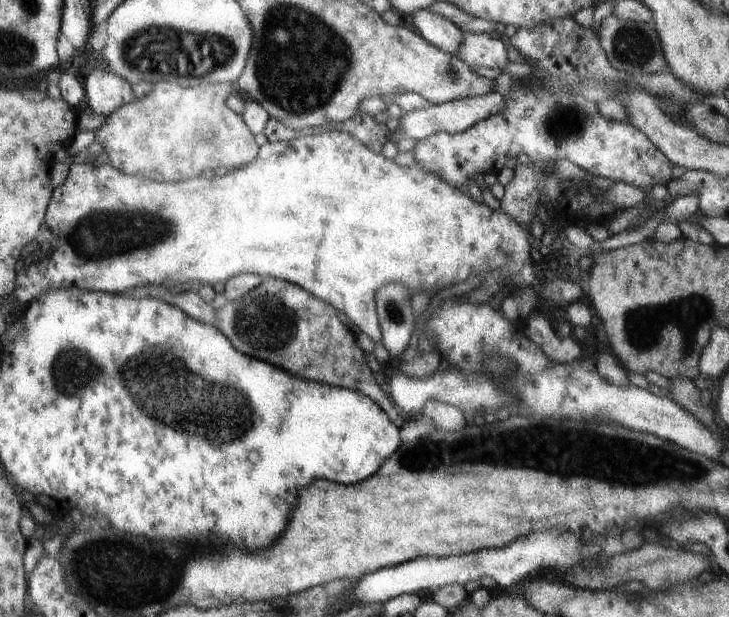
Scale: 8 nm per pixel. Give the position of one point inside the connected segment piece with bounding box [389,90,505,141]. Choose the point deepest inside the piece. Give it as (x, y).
(454, 117)

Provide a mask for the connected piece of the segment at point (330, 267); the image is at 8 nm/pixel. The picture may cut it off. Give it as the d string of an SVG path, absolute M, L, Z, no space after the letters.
M323 130L321 134L300 137L290 141L278 141L266 143L259 148L259 153L254 162L240 167L238 170L231 170L225 176L216 175L214 180L208 178L192 178L186 182L178 184L164 184L148 182L144 177L135 177L122 174L105 160L96 166L92 158L79 159L70 165L69 173L61 185L53 189L52 198L47 206L44 227L52 231L56 236L56 243L52 245L52 254L46 260L39 263L24 266L17 272L16 280L13 284L13 294L15 300L11 300L13 309L20 310L22 305L29 303L39 294L46 290L63 289L77 286L81 289L96 289L98 292L126 292L144 284L162 284L162 282L174 282L174 280L196 280L201 285L213 285L218 282L229 281L233 276L242 273L252 273L263 278L272 277L282 279L295 285L301 286L314 294L316 298L332 305L337 311L344 312L361 332L370 336L374 342L381 342L381 330L379 318L375 307L375 292L379 286L388 282L402 282L408 288L414 290L426 290L426 288L440 288L454 284L458 280L466 280L470 274L486 274L488 270L496 270L502 274L506 282L518 284L516 288L522 286L534 286L538 288L538 305L541 301L552 300L556 304L570 304L578 300L584 290L580 289L579 281L582 275L574 276L574 280L563 281L560 279L546 280L544 284L536 284L536 274L530 266L530 258L534 258L531 252L530 227L523 229L513 218L510 218L501 209L493 212L486 204L477 203L470 198L467 192L455 189L447 182L444 182L438 175L422 170L418 163L410 168L396 165L394 160L386 159L382 154L372 152L365 144L362 144L356 137L346 131Z

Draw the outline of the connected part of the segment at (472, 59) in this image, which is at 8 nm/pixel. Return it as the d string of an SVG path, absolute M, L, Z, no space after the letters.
M463 32L463 43L456 56L464 61L468 68L502 68L508 61L508 49L503 38L492 38L487 33Z

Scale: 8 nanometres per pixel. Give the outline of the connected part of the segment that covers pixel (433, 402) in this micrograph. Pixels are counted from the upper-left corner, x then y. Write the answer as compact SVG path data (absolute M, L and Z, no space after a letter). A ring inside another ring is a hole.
M436 399L427 400L420 413L426 415L438 430L447 433L462 430L467 424L467 420L459 408Z

